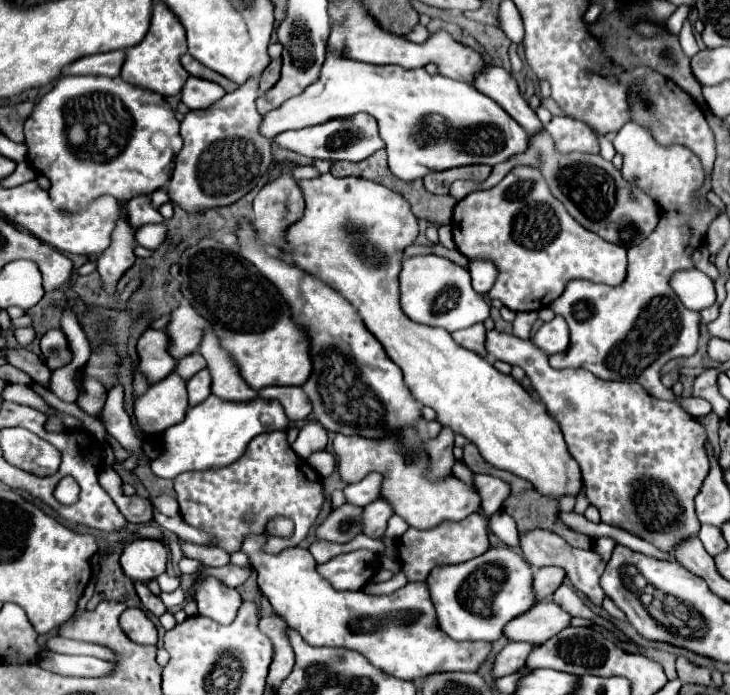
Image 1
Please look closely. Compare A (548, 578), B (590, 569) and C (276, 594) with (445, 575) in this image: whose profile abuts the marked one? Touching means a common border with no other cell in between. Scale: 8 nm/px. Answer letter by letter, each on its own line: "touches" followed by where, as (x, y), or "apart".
A: touches (532, 587)
B: touches (527, 563)
C: touches (440, 629)

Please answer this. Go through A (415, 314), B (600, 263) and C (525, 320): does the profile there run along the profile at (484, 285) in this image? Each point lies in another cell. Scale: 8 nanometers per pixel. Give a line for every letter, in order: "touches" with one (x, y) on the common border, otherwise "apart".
A: touches (472, 285)
B: touches (493, 265)
C: apart

